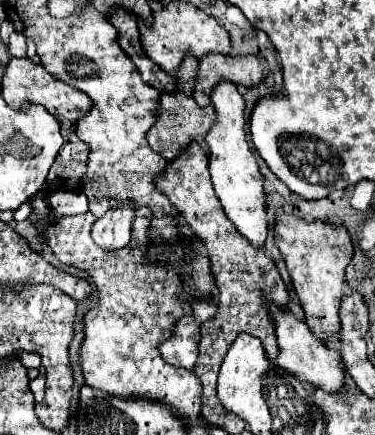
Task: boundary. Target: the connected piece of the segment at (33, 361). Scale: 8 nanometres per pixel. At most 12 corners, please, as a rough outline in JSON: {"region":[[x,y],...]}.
{"region":[[18,351],[16,356],[26,368],[39,368],[41,359],[35,353]]}

